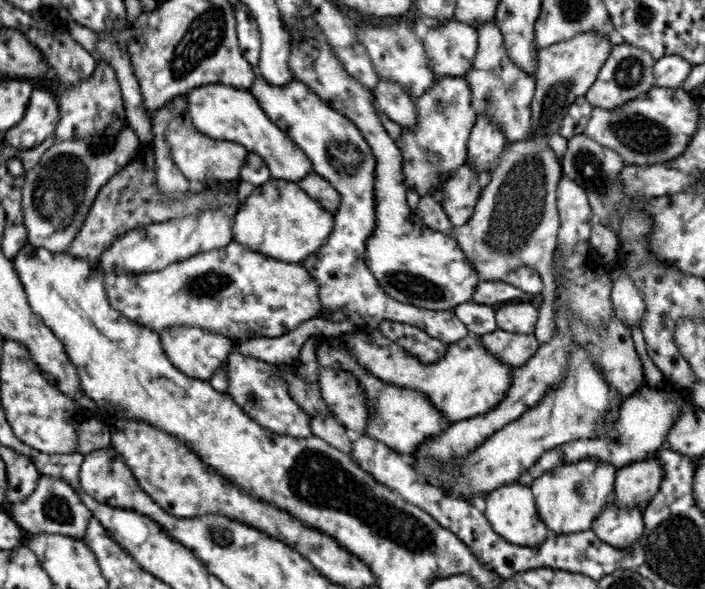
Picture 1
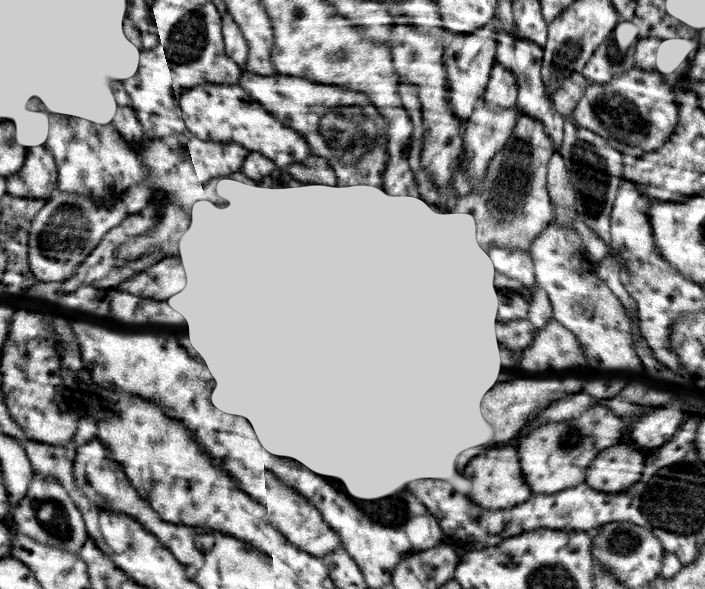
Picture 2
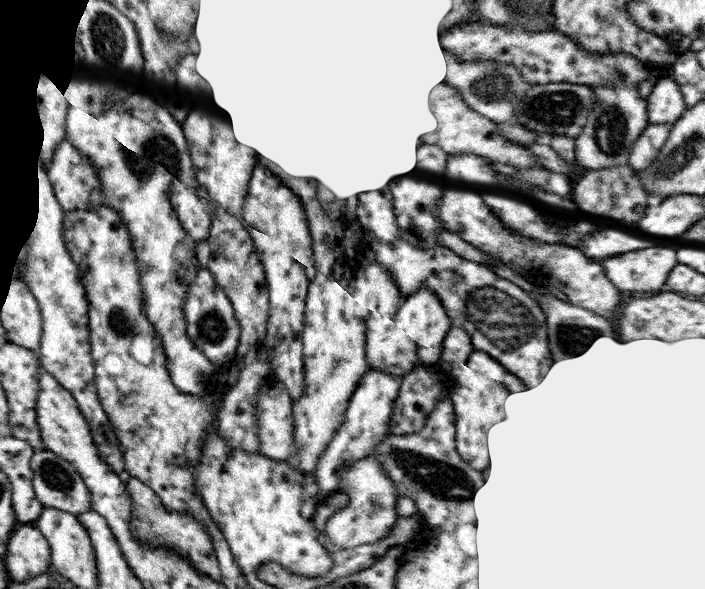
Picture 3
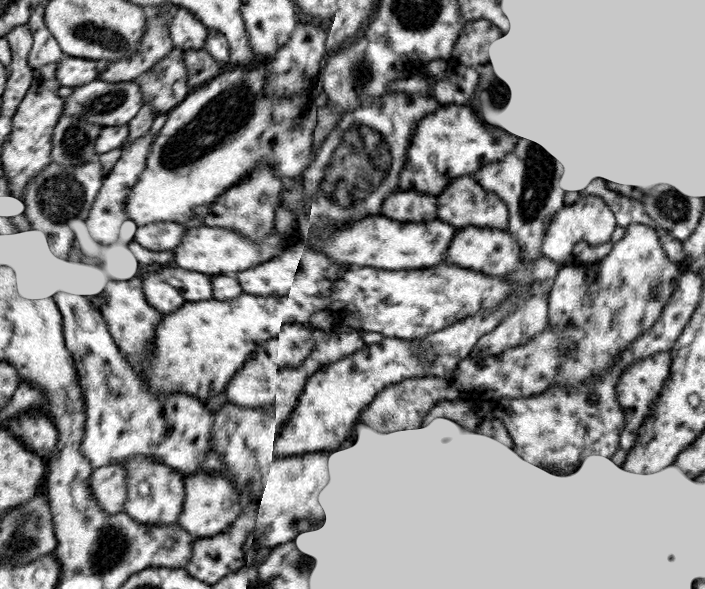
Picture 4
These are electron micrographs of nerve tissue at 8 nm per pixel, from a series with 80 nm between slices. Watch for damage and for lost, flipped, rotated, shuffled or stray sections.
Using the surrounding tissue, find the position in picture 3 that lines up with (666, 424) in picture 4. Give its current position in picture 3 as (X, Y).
(151, 536)

